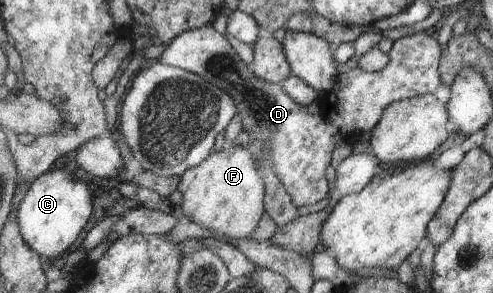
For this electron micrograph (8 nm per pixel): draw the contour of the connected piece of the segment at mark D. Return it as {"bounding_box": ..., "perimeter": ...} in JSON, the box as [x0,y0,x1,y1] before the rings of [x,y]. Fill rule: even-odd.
{"bounding_box":[160,24,444,206],"perimeter":[[[212,24],[201,28],[185,31],[168,44],[160,61],[165,64],[182,68],[183,70],[201,75],[206,81],[222,88],[229,93],[237,103],[238,115],[242,119],[242,129],[250,135],[258,145],[262,154],[269,154],[273,162],[274,171],[282,183],[287,187],[288,193],[293,197],[297,206],[314,205],[328,195],[328,167],[332,163],[334,149],[345,141],[354,142],[353,134],[362,137],[366,132],[372,132],[381,121],[386,107],[398,100],[412,99],[419,95],[436,93],[442,85],[441,59],[444,51],[436,40],[435,34],[418,32],[411,36],[404,36],[396,42],[390,53],[389,64],[379,72],[367,72],[359,65],[345,73],[336,76],[336,85],[330,93],[320,95],[318,100],[319,112],[310,113],[308,107],[298,103],[284,88],[283,85],[272,83],[259,78],[250,66],[238,55],[226,35],[221,35],[212,27]]]}

